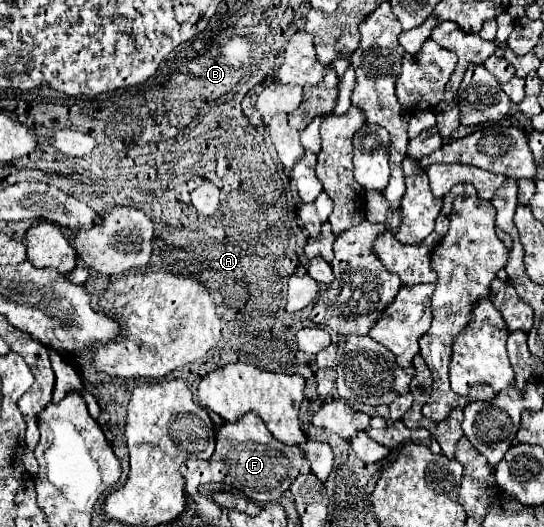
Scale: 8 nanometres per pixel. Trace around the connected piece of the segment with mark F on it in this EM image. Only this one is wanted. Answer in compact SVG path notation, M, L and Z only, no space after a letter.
M247 413L247 417L241 417L237 423L225 423L217 429L217 447L209 460L189 459L180 471L185 477L185 491L189 495L197 493L197 487L203 483L227 483L247 493L247 497L253 501L271 503L279 499L299 475L311 473L311 467L307 465L307 459L299 447L279 443L263 421L255 417L255 413Z

